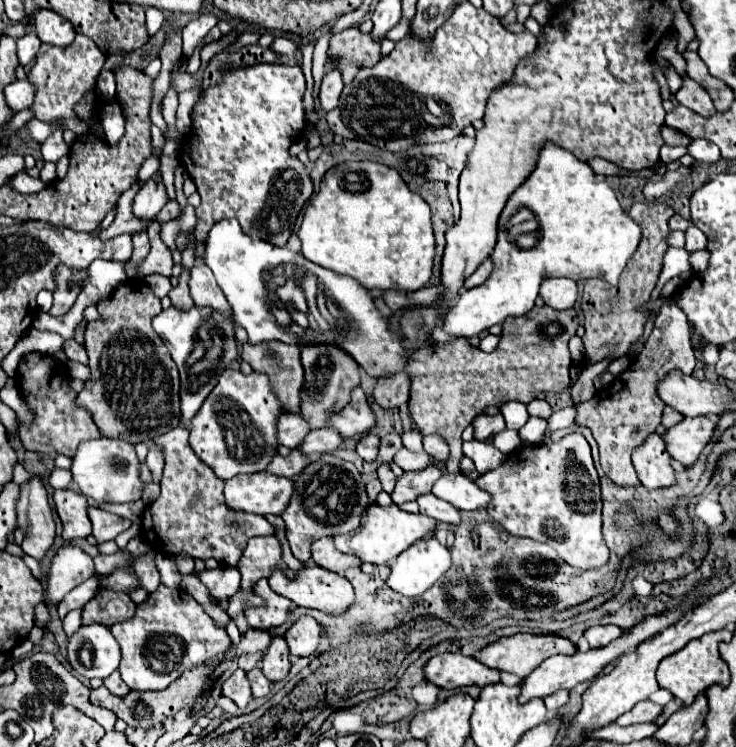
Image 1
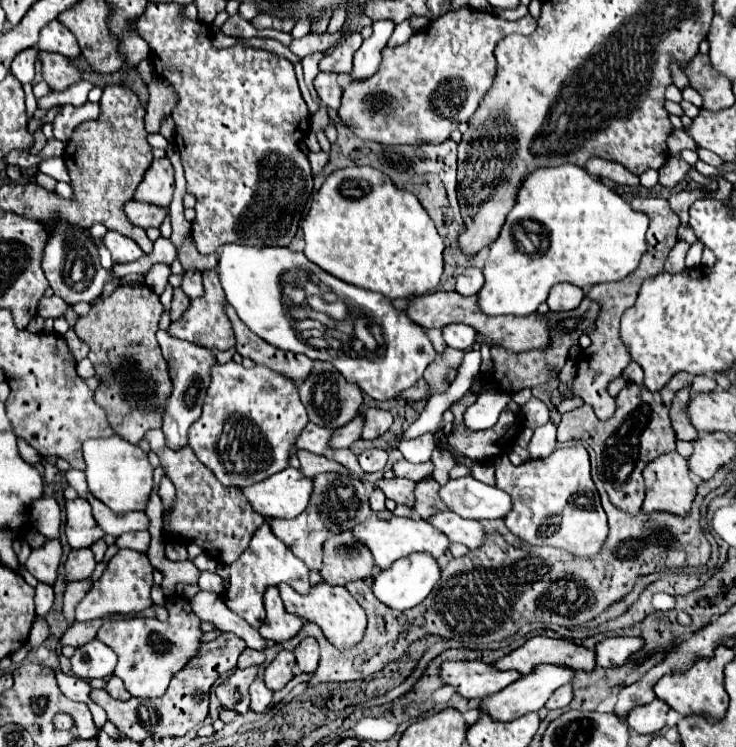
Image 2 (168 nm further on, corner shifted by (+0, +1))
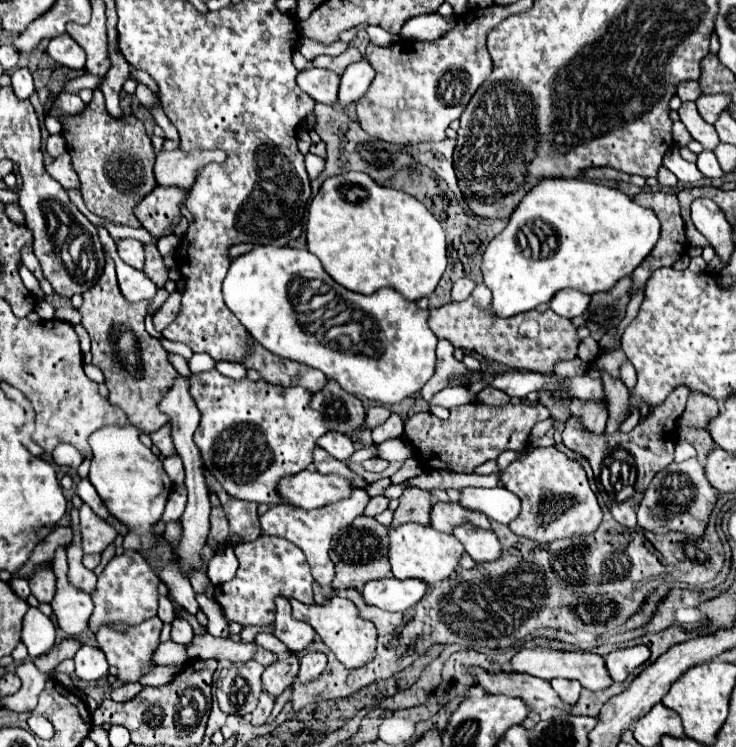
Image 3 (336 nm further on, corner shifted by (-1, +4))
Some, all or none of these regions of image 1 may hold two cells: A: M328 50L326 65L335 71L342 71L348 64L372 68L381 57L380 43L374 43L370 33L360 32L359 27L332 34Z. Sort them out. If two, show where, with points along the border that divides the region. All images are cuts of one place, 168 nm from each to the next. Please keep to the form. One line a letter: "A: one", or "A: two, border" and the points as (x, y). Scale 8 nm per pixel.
A: one

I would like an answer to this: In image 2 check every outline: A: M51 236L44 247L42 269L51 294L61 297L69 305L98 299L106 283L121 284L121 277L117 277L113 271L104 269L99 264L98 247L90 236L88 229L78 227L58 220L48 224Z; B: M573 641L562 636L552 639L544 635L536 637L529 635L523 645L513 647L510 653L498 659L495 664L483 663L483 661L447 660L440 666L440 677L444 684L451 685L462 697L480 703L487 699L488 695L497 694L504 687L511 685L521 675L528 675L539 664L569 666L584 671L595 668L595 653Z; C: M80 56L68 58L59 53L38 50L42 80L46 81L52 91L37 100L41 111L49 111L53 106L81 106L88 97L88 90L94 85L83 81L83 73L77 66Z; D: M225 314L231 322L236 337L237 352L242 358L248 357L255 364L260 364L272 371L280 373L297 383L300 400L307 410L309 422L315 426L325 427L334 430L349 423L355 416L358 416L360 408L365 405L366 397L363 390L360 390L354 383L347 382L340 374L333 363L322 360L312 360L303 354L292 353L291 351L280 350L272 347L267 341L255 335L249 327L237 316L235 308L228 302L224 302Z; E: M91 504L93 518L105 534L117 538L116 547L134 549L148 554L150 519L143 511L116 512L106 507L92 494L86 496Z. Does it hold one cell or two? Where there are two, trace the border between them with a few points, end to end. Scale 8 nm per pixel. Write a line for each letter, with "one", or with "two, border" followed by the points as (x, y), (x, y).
A: one
B: two, border (494, 666), (500, 669), (513, 669), (520, 675)
C: two, border (82, 81), (75, 82), (62, 91), (52, 90)
D: two, border (312, 360), (309, 373), (297, 383)
E: two, border (147, 530), (141, 529), (124, 532), (117, 538)

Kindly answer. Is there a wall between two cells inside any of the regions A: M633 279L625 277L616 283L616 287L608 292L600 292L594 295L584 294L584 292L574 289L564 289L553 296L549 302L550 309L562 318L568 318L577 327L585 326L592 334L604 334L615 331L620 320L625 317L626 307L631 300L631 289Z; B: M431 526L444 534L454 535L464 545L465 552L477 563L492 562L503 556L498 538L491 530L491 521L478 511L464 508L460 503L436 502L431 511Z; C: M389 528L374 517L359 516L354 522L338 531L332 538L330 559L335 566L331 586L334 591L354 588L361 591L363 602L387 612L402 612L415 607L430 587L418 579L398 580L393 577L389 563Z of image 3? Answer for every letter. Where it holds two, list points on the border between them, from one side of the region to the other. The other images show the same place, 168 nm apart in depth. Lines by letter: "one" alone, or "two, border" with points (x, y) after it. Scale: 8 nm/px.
A: two, border (591, 295), (585, 310), (571, 320)
B: two, border (490, 529), (480, 528), (471, 523), (463, 523), (452, 531), (453, 534)
C: two, border (392, 577), (371, 579), (361, 591)

